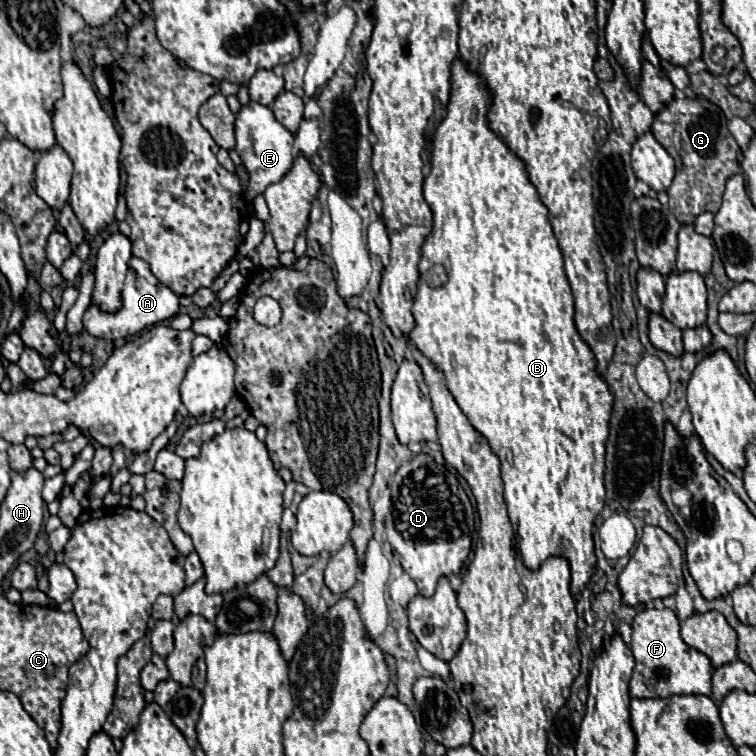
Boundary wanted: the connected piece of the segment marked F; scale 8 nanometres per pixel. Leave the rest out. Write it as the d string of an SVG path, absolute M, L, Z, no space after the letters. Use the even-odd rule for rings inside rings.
M645 608L633 618L631 654L635 658L629 692L635 698L669 698L675 694L711 696L711 662L705 654L687 646L679 636L679 620L669 608Z

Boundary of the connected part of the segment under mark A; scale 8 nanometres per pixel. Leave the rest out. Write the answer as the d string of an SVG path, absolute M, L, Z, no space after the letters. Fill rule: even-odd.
M133 256L129 260L129 272L123 288L123 308L117 314L103 314L103 312L97 314L97 308L89 306L83 314L83 326L91 336L99 336L105 340L119 340L133 336L163 320L169 320L177 316L177 312L179 312L179 298L151 274L147 262Z

